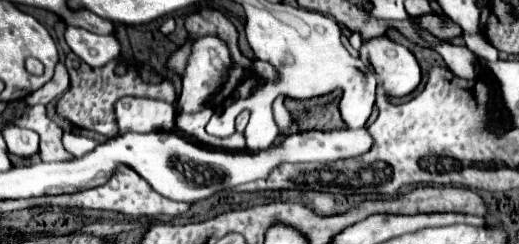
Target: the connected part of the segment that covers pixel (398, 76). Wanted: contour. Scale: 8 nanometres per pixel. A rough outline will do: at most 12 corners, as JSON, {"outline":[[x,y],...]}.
{"outline":[[388,37],[362,45],[360,59],[390,97],[422,81],[416,57]]}

